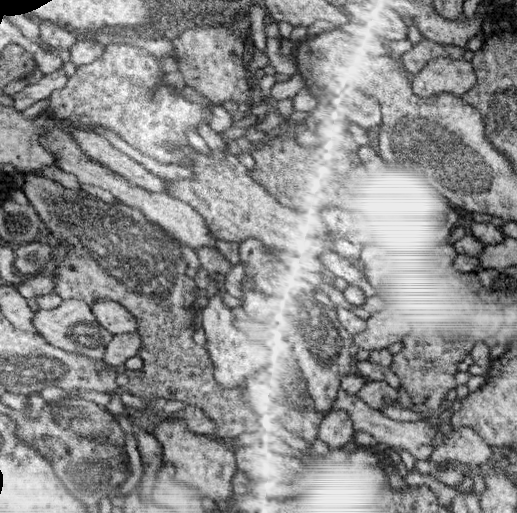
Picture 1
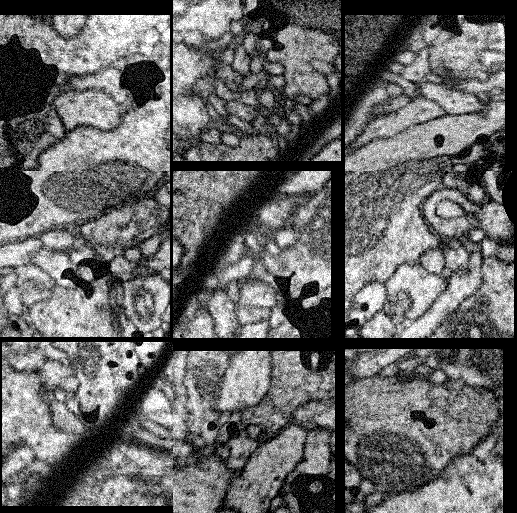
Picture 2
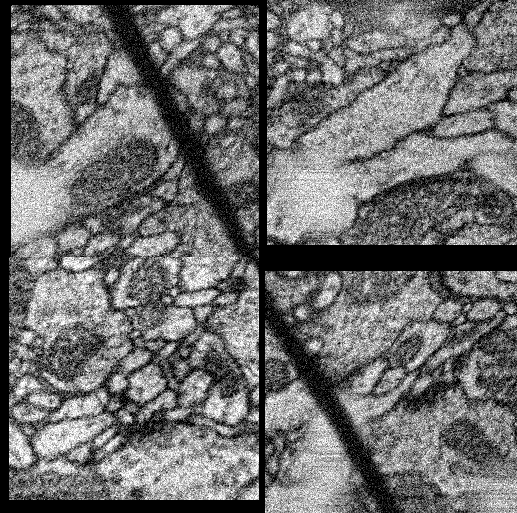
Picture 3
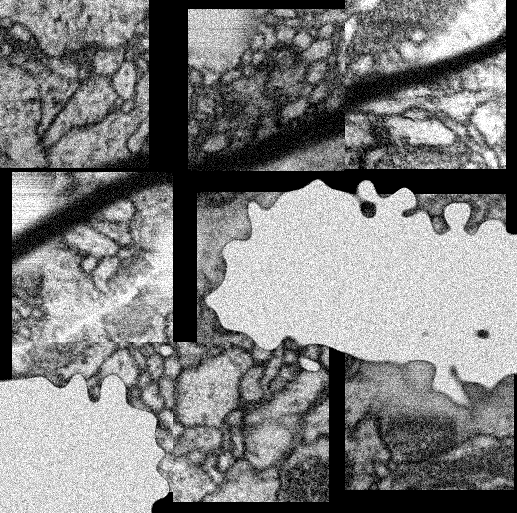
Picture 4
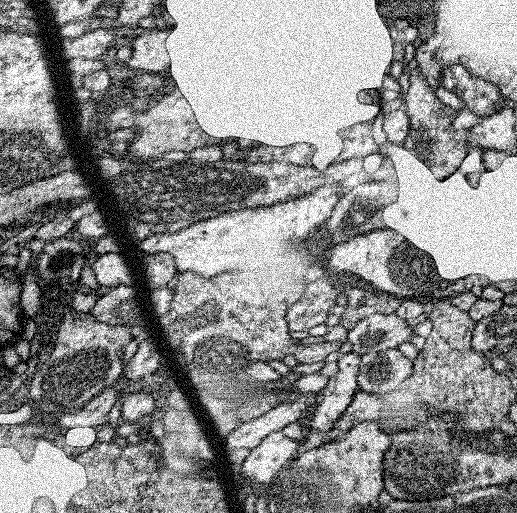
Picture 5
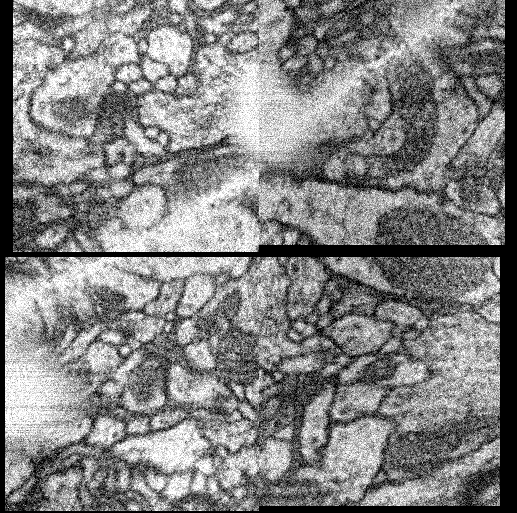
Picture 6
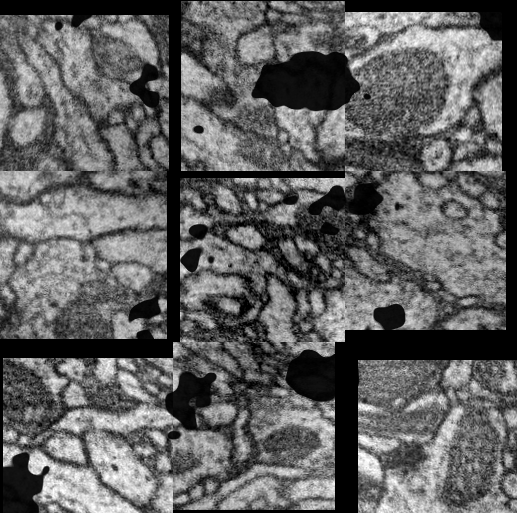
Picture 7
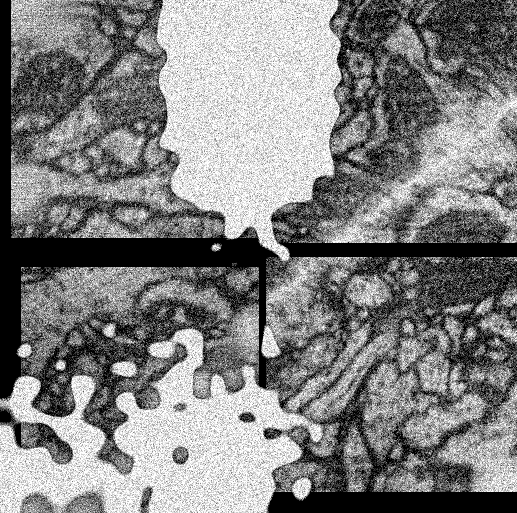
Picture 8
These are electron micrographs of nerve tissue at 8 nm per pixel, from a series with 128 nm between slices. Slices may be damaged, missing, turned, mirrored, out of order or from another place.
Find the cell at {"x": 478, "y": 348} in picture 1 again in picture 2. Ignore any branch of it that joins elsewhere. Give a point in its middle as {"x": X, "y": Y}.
{"x": 45, "y": 347}

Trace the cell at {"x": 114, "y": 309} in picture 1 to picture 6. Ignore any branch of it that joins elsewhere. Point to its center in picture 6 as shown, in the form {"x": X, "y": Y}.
{"x": 312, "y": 433}

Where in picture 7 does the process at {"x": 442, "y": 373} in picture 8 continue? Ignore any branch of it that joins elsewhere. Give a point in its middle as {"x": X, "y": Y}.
{"x": 256, "y": 47}

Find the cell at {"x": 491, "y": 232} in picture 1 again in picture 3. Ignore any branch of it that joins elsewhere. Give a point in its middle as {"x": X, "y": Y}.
{"x": 74, "y": 236}

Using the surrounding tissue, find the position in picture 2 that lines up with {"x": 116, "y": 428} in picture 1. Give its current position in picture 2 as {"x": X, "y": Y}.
{"x": 366, "y": 411}

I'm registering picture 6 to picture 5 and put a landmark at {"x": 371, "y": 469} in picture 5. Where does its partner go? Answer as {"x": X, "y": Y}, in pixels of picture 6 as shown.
{"x": 360, "y": 462}

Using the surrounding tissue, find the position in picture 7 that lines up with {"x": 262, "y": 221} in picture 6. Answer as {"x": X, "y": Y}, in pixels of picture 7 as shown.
{"x": 53, "y": 239}

